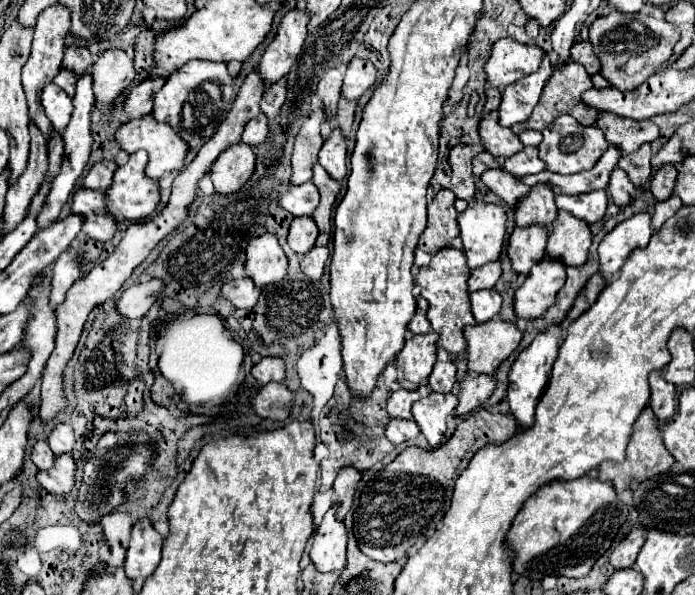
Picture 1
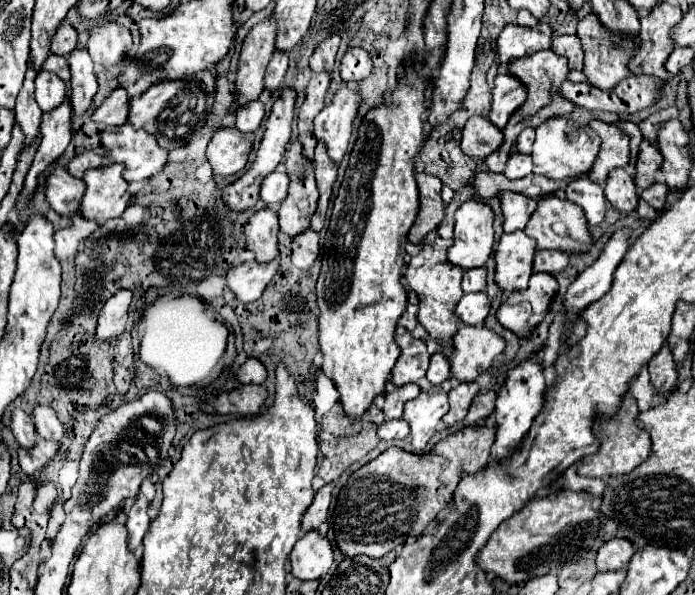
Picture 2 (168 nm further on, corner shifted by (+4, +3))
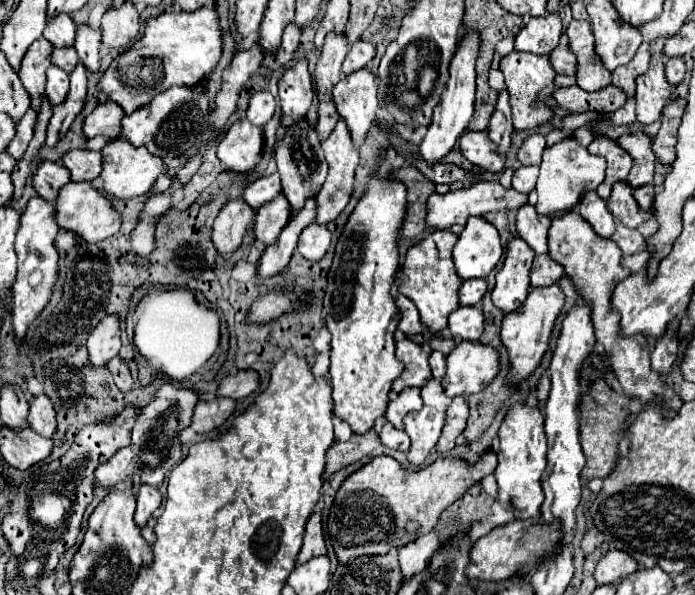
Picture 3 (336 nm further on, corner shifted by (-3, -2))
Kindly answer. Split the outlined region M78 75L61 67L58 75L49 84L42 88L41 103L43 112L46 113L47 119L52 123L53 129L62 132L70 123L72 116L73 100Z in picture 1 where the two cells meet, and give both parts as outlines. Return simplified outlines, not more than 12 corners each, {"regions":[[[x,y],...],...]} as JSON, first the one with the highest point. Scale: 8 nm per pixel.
{"regions":[[[61,67],[54,77],[68,96],[73,97],[78,75]],[[52,81],[42,88],[43,112],[61,133],[74,110],[72,97]]]}

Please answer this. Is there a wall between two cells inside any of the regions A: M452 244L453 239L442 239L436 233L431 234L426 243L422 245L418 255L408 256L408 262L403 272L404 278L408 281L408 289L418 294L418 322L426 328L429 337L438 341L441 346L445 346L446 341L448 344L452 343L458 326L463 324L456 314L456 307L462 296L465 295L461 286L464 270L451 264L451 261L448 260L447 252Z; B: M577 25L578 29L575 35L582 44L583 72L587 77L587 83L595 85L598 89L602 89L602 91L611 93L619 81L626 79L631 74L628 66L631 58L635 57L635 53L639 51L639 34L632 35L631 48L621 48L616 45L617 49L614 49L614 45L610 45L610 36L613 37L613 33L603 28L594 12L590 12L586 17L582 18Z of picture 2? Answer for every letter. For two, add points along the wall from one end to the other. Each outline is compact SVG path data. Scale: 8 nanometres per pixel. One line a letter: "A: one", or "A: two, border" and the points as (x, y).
A: one
B: one

